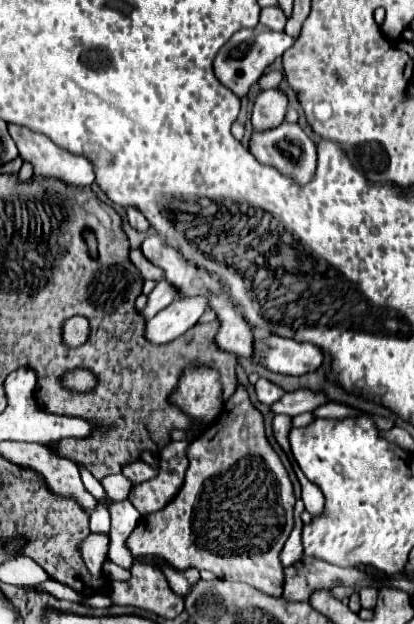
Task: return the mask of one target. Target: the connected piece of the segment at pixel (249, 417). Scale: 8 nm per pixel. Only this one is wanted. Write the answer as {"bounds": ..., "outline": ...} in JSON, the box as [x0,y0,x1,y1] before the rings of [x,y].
{"bounds":[127,386,295,596],"outline":[[[239,386],[235,390],[235,394],[231,396],[231,400],[223,406],[223,412],[213,420],[213,424],[207,424],[203,428],[203,432],[197,434],[197,438],[189,444],[187,448],[187,458],[189,458],[189,470],[185,474],[185,482],[181,486],[181,490],[177,492],[177,496],[167,504],[167,508],[155,512],[155,514],[147,514],[139,520],[139,524],[135,526],[135,530],[131,532],[131,536],[127,538],[127,548],[131,550],[133,556],[153,556],[157,560],[163,560],[167,562],[169,566],[173,566],[175,570],[187,570],[187,568],[197,568],[197,570],[209,570],[213,572],[217,578],[221,580],[231,580],[231,582],[245,582],[245,584],[251,584],[255,588],[259,588],[261,592],[269,594],[269,596],[281,596],[283,594],[283,582],[285,582],[285,574],[283,574],[283,564],[279,560],[279,554],[295,526],[295,520],[293,520],[293,506],[295,506],[295,494],[293,494],[293,486],[291,486],[291,480],[287,476],[287,470],[283,468],[279,456],[273,452],[271,444],[267,442],[265,438],[265,426],[263,426],[263,416],[259,410],[253,408],[251,400],[249,400],[249,394],[245,392],[243,386]]]}

